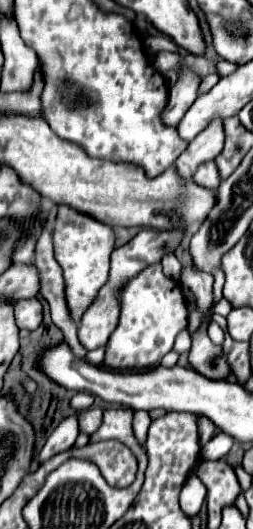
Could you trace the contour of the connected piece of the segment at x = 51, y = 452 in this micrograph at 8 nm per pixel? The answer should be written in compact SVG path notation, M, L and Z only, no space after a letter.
M69 416L69 418L65 418L65 420L53 430L53 434L47 438L45 446L43 446L41 452L37 454L37 462L41 464L41 462L53 458L55 454L69 450L69 448L73 446L73 442L75 442L77 434L79 434L77 416Z

